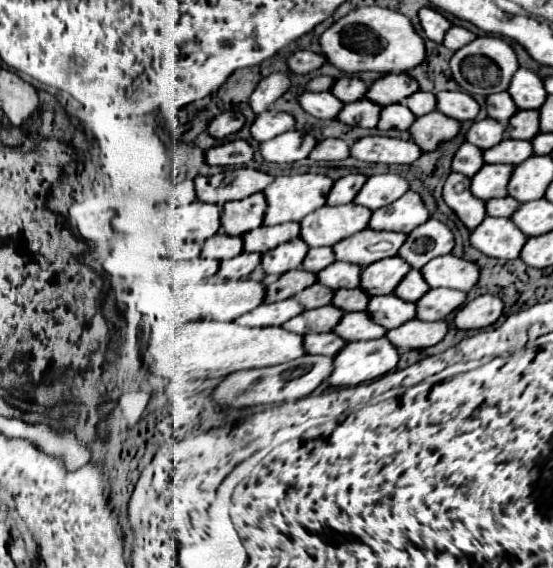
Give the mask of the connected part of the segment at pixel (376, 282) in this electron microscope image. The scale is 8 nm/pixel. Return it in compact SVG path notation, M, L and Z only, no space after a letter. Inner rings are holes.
M398 256L376 260L376 262L362 268L360 288L368 296L392 294L396 284L406 276L408 270L410 270L410 266L404 260L400 260Z

